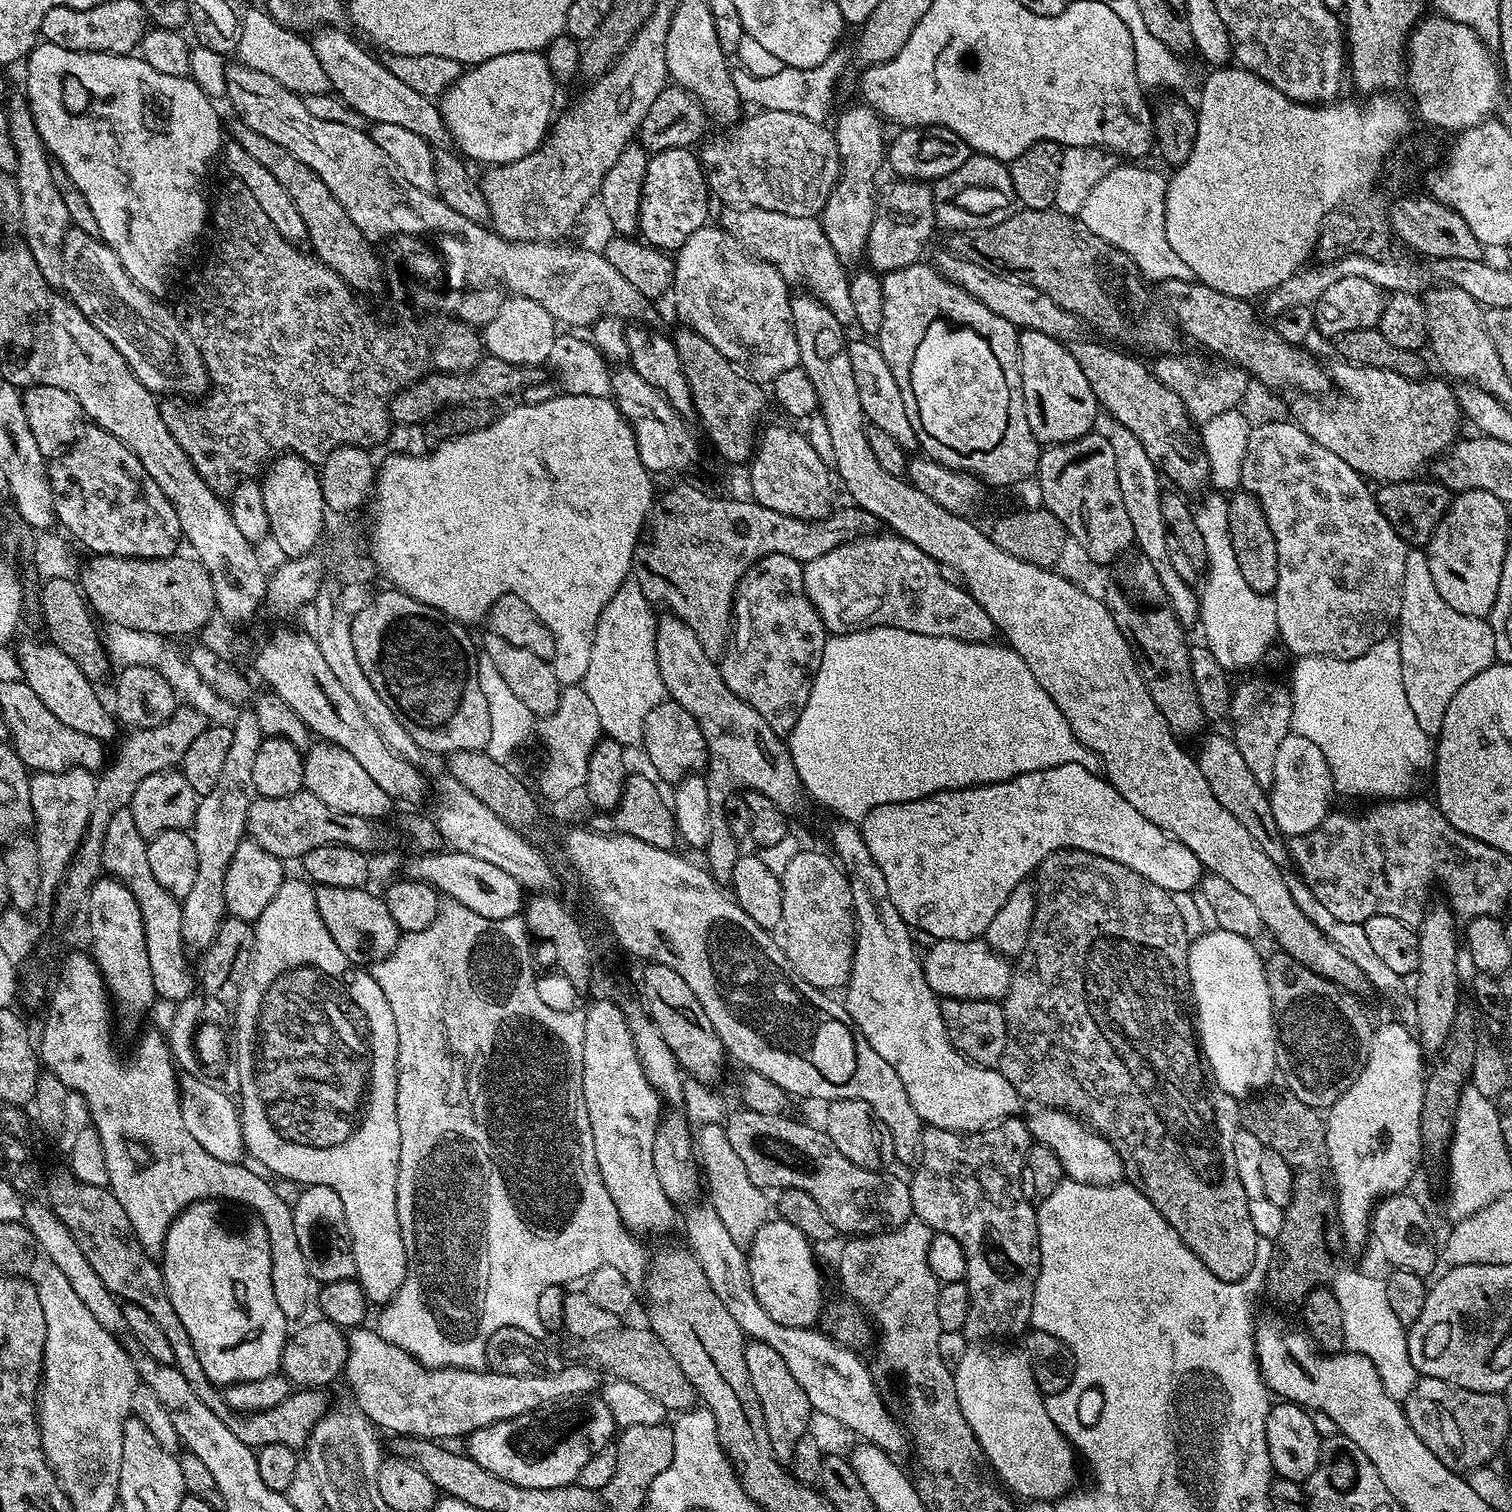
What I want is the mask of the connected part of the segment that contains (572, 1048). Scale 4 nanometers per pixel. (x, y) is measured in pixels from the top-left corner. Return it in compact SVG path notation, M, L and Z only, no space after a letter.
M445 899L438 910L438 918L426 926L426 930L417 932L406 932L401 935L396 943L396 948L385 960L379 960L378 963L371 965L370 971L372 977L382 986L382 994L386 994L386 1002L390 1002L390 1010L394 1010L394 1022L398 1030L398 1062L396 1063L396 1109L398 1110L398 1130L400 1131L400 1157L398 1158L398 1186L396 1187L396 1209L398 1210L398 1222L400 1223L400 1233L402 1242L406 1246L406 1258L408 1259L408 1269L406 1278L402 1286L396 1292L396 1297L389 1300L384 1312L380 1316L380 1325L378 1331L380 1336L386 1338L394 1346L406 1350L416 1358L419 1364L426 1368L474 1368L483 1369L488 1363L486 1354L486 1342L490 1342L490 1334L494 1330L502 1330L502 1326L514 1326L518 1330L526 1330L533 1334L544 1332L542 1322L538 1318L538 1294L546 1290L546 1286L568 1286L571 1280L583 1281L592 1272L600 1267L614 1267L620 1270L624 1278L633 1286L643 1285L644 1278L647 1276L647 1253L640 1249L640 1243L633 1233L628 1231L627 1226L622 1222L618 1214L618 1206L610 1198L606 1186L602 1182L602 1174L598 1170L598 1158L594 1154L594 1134L590 1130L590 1114L586 1114L586 1102L582 1094L582 1042L584 1041L584 1013L577 1012L555 1012L546 1001L540 997L540 988L536 985L536 968L532 965L532 948L528 945L530 933L528 925L523 919L511 916L505 920L491 920L482 918L482 914L474 914L470 906L462 906L457 900Z

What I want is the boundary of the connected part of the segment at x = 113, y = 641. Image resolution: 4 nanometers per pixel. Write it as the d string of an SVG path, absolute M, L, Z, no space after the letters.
M113 627L112 633L105 637L105 649L109 657L123 667L150 666L158 670L170 688L174 690L176 700L187 708L198 710L210 722L218 722L226 709L226 703L217 693L202 680L200 674L194 670L185 655L176 648L177 644L171 637L150 634L148 631L136 631L129 628Z

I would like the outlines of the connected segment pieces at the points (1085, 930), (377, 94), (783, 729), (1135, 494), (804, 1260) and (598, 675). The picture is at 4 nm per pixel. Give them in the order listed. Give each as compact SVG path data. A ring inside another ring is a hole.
M1063 848L1044 859L1034 873L1034 887L1036 909L1034 922L1030 926L1030 938L1026 942L1026 950L1015 961L1010 990L1002 1001L1008 1037L1006 1050L1002 1050L1002 1058L998 1065L999 1072L1025 1101L1033 1100L1040 1108L1059 1108L1062 1112L1071 1112L1073 1116L1080 1117L1099 1136L1105 1136L1120 1156L1127 1183L1133 1184L1142 1194L1146 1194L1146 1198L1150 1198L1158 1214L1162 1214L1162 1218L1166 1218L1166 1222L1174 1226L1178 1238L1182 1238L1182 1242L1190 1246L1190 1250L1204 1263L1206 1270L1223 1280L1243 1280L1256 1261L1258 1237L1250 1220L1248 1195L1246 1190L1242 1190L1242 1182L1238 1182L1238 1166L1234 1166L1234 1134L1240 1124L1241 1109L1237 1097L1226 1094L1220 1088L1216 1091L1216 1188L1202 1184L1186 1166L1180 1154L1182 1148L1174 1148L1174 1140L1204 1138L1204 1134L1208 1134L1208 1122L1202 1118L1204 1112L1192 1112L1192 1106L1200 1104L1194 1098L1188 1104L1188 1100L1180 1096L1180 1088L1184 1088L1180 1080L1186 1078L1190 1082L1198 1082L1198 1078L1207 1078L1210 1073L1202 1059L1198 1029L1194 1023L1192 983L1188 969L1190 937L1178 909L1174 907L1172 893L1162 890L1162 886L1154 886L1150 878L1142 878L1142 874L1136 874L1134 870L1130 870L1130 866L1122 866L1122 862L1114 862L1110 858L1077 848Z
M322 26L318 28L310 38L312 49L318 56L322 68L326 71L331 89L340 94L341 98L360 115L368 118L371 123L387 122L398 126L404 126L436 148L448 148L453 145L454 139L446 128L439 105L431 98L416 92L406 83L390 72L388 66L372 56L364 47L360 46L350 35L342 31L338 26Z
M770 554L750 566L736 587L734 597L734 623L723 656L719 657L718 667L726 686L738 698L749 703L766 720L777 737L787 737L798 722L814 678L820 669L824 647L830 633L820 621L818 610L804 592L804 565L786 554Z
M1111 423L1106 435L1114 448L1115 469L1118 475L1118 488L1122 491L1122 502L1125 503L1126 512L1130 517L1131 528L1134 530L1137 549L1139 553L1149 560L1152 568L1156 570L1162 588L1171 604L1177 619L1185 629L1192 629L1197 625L1200 615L1199 593L1193 585L1186 583L1179 577L1178 570L1171 565L1169 554L1170 537L1162 518L1161 494L1163 492L1160 471L1147 457L1142 442L1130 430L1121 424Z
M770 1218L762 1226L762 1230L754 1234L754 1242L746 1249L754 1294L758 1302L762 1302L762 1310L766 1310L766 1314L770 1314L774 1322L782 1322L782 1326L811 1328L821 1319L825 1311L824 1284L820 1281L820 1272L816 1269L812 1248L813 1245L802 1234L802 1230L798 1230L798 1226L790 1226L790 1222L779 1218Z
M629 578L618 586L614 598L598 618L592 647L590 691L595 698L603 735L625 746L639 745L644 738L646 714L666 698L656 657L656 622L653 605L642 594L642 586Z

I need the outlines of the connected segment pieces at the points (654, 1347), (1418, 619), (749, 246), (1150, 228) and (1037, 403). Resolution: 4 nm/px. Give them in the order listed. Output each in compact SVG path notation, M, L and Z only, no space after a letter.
M621 1326L605 1336L583 1341L582 1348L584 1348L583 1359L587 1363L600 1370L609 1368L612 1371L611 1375L617 1380L634 1382L634 1386L646 1390L646 1394L650 1394L650 1398L658 1401L669 1413L679 1414L697 1407L696 1388L690 1382L690 1378L682 1374L682 1366L674 1362L674 1354L670 1354L670 1350L662 1346L662 1342L653 1334L651 1328Z
M1410 550L1406 554L1406 574L1400 599L1398 639L1402 662L1402 686L1406 690L1406 702L1410 702L1410 710L1414 710L1414 718L1418 721L1418 726L1422 726L1422 730L1426 730L1428 736L1439 737L1442 730L1442 718L1446 718L1446 709L1450 707L1454 694L1458 694L1458 690L1466 686L1466 682L1470 682L1474 674L1482 674L1482 670L1486 670L1493 664L1496 660L1496 651L1492 626L1487 619L1458 614L1458 610L1442 602L1438 590L1434 590L1434 582L1430 578L1428 553L1424 550Z
M761 208L723 209L718 220L719 227L730 236L735 236L741 245L758 260L765 260L770 266L782 274L788 285L801 284L807 295L813 296L838 322L845 326L851 325L856 319L854 302L850 299L849 271L834 254L834 248L826 239L824 228L815 216L810 218L794 218L794 214L778 214L774 210Z
M1118 164L1110 174L1090 192L1079 219L1092 234L1097 234L1115 248L1122 249L1136 264L1141 275L1149 281L1165 282L1168 279L1191 281L1192 271L1178 257L1166 238L1165 194L1168 189L1166 176L1140 168L1138 164Z
M1023 329L1018 335L1022 390L1026 406L1026 422L1041 445L1065 444L1090 431L1092 424L1093 394L1086 374L1078 370L1071 347L1063 340L1050 338L1042 330Z

